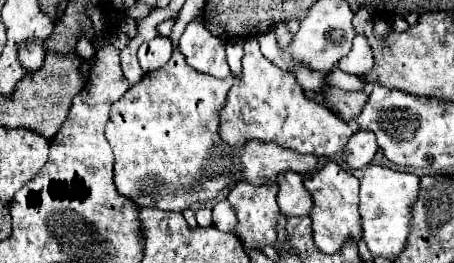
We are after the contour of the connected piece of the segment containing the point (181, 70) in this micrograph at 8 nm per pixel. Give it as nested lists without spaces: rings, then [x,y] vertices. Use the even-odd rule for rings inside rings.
[[[176,48],[168,64],[154,72],[146,72],[142,80],[132,86],[116,104],[112,104],[110,120],[106,124],[106,138],[114,150],[114,184],[122,196],[132,198],[140,206],[158,206],[162,210],[180,212],[194,202],[210,200],[220,194],[220,190],[234,186],[236,182],[252,182],[252,186],[274,184],[280,172],[292,170],[302,176],[316,172],[318,156],[296,154],[288,148],[276,144],[248,142],[244,148],[230,148],[218,138],[218,110],[226,100],[232,78],[214,78],[202,74],[184,62],[184,54]]]

